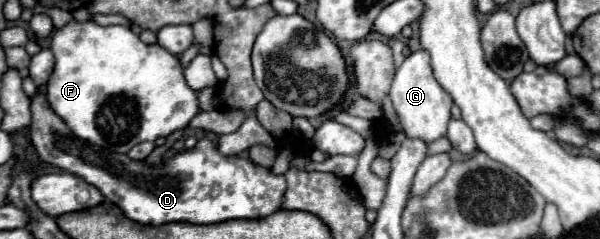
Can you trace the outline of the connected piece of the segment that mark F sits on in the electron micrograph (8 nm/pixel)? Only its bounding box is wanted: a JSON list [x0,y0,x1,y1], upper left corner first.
[46,19,200,153]

